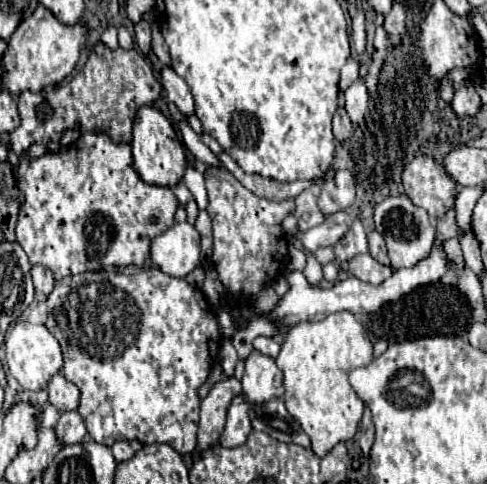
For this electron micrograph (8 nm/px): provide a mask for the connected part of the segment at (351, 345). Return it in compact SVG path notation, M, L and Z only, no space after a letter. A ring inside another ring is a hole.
M334 312L320 322L298 322L286 332L276 366L284 374L284 402L292 418L312 440L312 450L324 456L338 442L350 440L360 424L364 404L348 382L352 370L372 362L372 342L352 312Z

